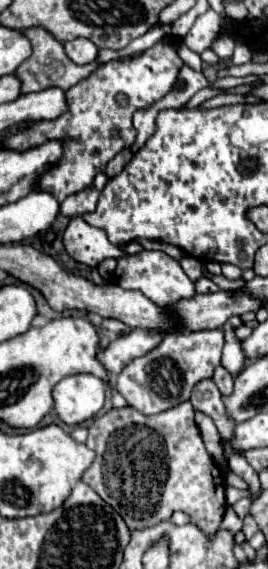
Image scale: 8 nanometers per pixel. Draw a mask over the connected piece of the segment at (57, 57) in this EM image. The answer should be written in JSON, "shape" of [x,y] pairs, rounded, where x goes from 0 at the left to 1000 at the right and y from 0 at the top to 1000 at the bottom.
{"shape":[[[104,49],[104,53],[90,53],[90,63],[104,63],[104,70],[119,70],[119,98],[104,105],[90,105],[90,112],[75,112],[75,120],[60,123],[60,134],[75,134],[75,148],[82,148],[82,165],[172,158],[172,155],[194,155],[194,151],[254,158],[276,148],[291,148],[306,137],[321,137],[343,123],[377,116],[366,109],[343,109],[343,112],[321,112],[321,116],[276,112],[246,98],[239,81],[164,49]]]}

